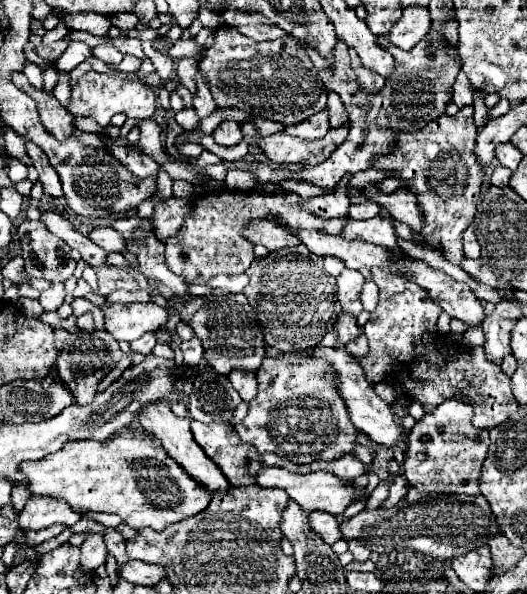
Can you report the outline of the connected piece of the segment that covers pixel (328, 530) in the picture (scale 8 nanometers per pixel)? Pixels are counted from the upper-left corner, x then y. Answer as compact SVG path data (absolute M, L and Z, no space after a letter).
M310 511L308 513L308 525L314 533L320 535L320 539L328 545L336 543L338 539L342 539L340 529L338 529L338 521L334 515L324 513L324 511Z

